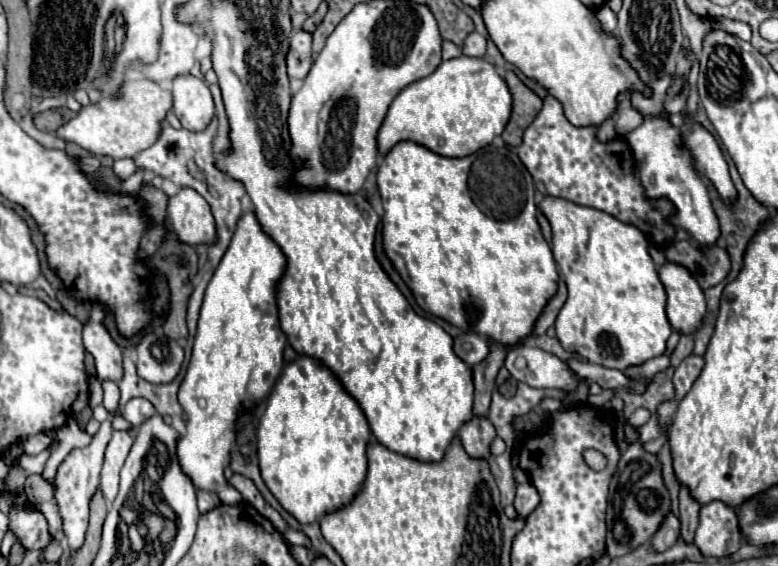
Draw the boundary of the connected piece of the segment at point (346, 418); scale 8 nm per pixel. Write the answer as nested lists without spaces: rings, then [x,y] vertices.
[[[299,356],[295,362],[287,364],[273,392],[267,396],[265,410],[257,424],[257,460],[261,476],[283,506],[299,524],[313,524],[325,512],[341,508],[353,500],[353,492],[361,488],[367,472],[367,446],[371,430],[367,418],[359,404],[343,390],[341,382],[317,360],[309,356]]]

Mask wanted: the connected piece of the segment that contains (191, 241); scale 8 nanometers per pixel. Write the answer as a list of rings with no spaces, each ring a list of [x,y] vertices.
[[[181,188],[177,196],[169,198],[167,216],[179,242],[189,246],[213,244],[217,228],[209,204],[191,188]]]

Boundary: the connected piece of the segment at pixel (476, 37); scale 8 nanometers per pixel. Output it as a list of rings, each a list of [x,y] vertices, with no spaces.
[[[471,32],[463,44],[463,54],[465,56],[471,56],[471,58],[483,58],[485,56],[485,50],[487,50],[487,42],[481,34],[477,32]]]

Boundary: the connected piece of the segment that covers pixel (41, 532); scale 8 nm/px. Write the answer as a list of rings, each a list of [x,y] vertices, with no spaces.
[[[29,506],[13,508],[9,514],[9,528],[17,534],[17,540],[27,548],[43,548],[49,544],[51,536],[47,532],[47,520],[39,510],[33,510]]]

